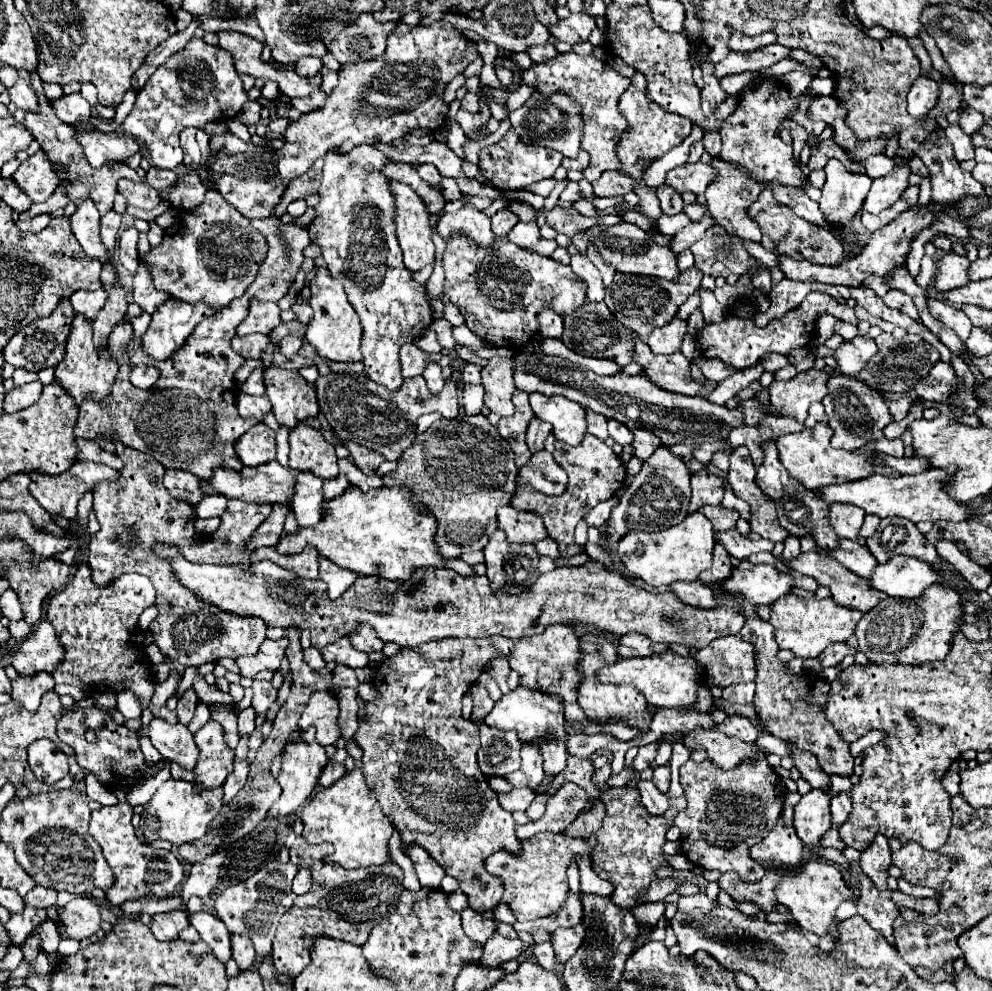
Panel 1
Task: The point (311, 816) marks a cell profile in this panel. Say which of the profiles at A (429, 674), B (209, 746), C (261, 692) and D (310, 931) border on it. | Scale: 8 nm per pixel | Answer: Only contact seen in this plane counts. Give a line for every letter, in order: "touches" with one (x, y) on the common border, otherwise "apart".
A: touches (377, 799)
B: apart
C: apart
D: touches (362, 867)

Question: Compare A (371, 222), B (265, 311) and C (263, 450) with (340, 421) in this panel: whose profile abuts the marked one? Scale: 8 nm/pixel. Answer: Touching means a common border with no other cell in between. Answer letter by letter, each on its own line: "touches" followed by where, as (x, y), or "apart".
A: touches (383, 384)
B: apart
C: apart

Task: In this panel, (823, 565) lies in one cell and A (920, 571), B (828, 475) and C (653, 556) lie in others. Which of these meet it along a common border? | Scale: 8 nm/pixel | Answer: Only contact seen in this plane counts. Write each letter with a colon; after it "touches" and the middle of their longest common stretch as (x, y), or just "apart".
A: touches (877, 589)
B: apart
C: apart

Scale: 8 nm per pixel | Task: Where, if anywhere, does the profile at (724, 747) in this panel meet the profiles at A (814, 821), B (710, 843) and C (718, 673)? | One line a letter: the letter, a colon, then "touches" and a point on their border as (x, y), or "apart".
A: apart
B: touches (723, 768)
C: apart

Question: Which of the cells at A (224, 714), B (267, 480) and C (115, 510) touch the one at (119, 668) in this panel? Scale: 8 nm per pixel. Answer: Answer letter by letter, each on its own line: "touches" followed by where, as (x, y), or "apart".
A: apart
B: apart
C: touches (121, 576)

